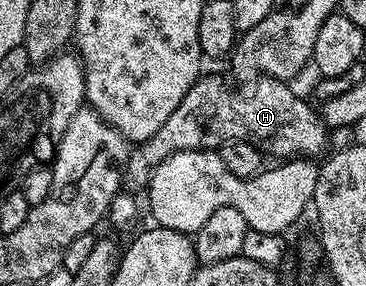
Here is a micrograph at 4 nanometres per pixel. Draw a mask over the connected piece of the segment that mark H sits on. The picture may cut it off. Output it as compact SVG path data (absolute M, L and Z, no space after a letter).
M200 76L159 131L128 153L123 186L131 192L146 191L154 170L167 157L186 150L214 151L228 138L244 138L264 155L271 157L272 154L275 160L314 159L315 154L328 149L329 129L315 106L311 107L301 95L294 94L284 79L263 76L256 82L259 83L255 90L243 95L234 94L219 78Z

